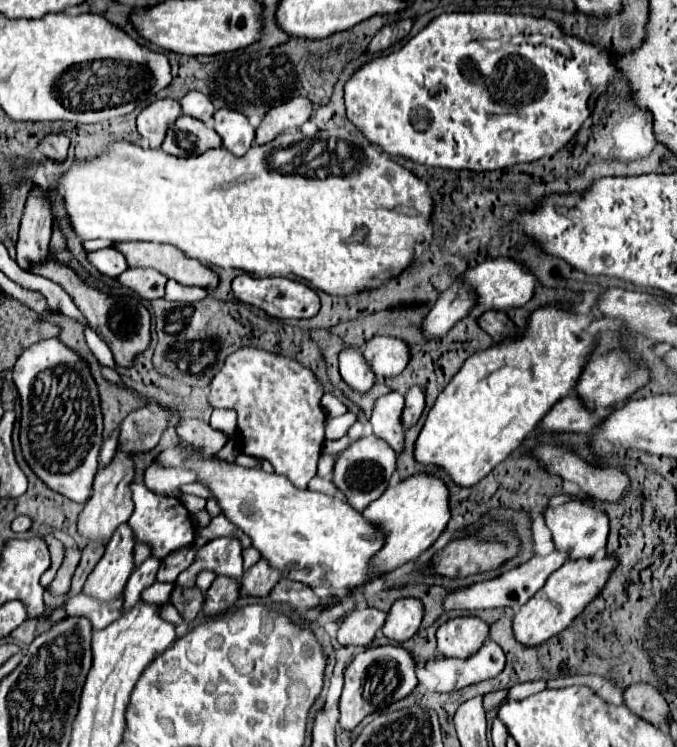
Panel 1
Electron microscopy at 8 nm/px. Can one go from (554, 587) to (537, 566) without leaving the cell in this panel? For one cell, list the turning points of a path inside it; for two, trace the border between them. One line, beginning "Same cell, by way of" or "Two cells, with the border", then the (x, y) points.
Two cells, with the border (516, 611), (520, 610), (520, 607), (544, 586), (548, 577), (554, 571), (563, 567), (567, 560)

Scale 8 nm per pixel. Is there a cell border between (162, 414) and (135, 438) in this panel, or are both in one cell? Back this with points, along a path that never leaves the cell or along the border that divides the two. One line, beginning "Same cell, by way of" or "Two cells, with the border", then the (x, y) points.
Same cell, by way of (147, 426)

